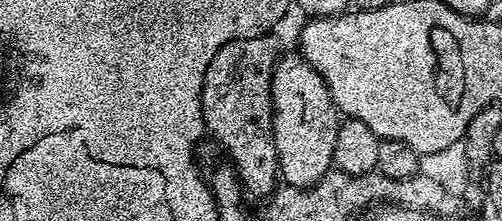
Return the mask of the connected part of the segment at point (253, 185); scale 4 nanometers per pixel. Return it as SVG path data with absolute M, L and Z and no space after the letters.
M275 34L230 40L213 54L201 90L204 129L225 153L237 173L242 191L251 196L270 197L277 187L279 159L273 138L271 75L281 55Z

